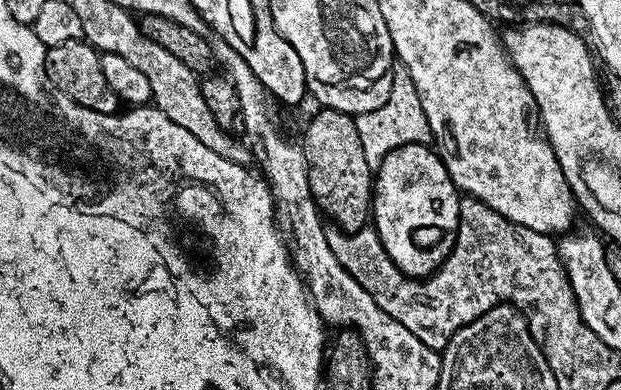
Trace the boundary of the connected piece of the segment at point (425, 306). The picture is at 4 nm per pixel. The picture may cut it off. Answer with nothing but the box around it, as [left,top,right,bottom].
[324,196,564,350]

